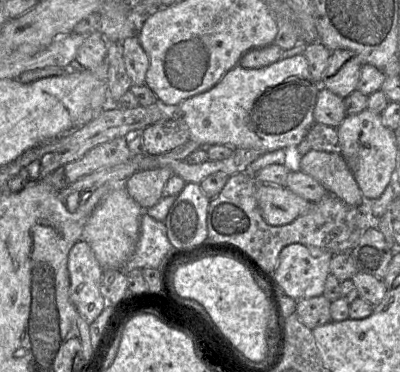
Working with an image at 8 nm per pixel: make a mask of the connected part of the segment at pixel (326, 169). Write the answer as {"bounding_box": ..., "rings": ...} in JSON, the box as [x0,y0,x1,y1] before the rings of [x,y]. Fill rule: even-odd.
{"bounding_box":[300,149,367,207],"rings":[[[311,149],[302,156],[300,170],[345,204],[353,207],[365,205],[367,200],[341,153]]]}

